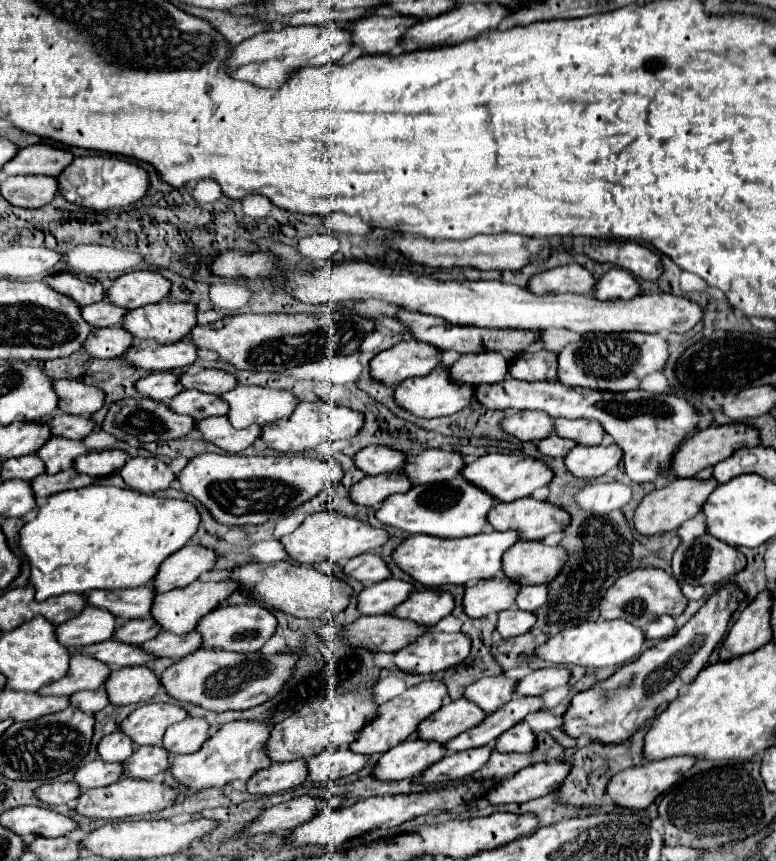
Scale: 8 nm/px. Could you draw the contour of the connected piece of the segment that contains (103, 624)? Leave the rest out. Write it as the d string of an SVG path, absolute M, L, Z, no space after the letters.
M85 608L79 616L55 626L55 636L65 648L77 648L97 644L111 638L115 628L109 612L97 612L97 608Z

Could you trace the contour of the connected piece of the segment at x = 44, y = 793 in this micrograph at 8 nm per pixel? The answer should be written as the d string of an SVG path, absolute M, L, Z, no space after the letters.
M73 782L43 784L35 790L35 798L41 802L49 802L49 806L57 806L57 804L71 806L73 800L77 800L77 794L79 794L79 790Z

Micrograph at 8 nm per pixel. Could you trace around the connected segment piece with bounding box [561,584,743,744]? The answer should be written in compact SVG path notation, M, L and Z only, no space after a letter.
M729 584L719 588L703 608L693 616L681 630L673 636L657 642L653 648L645 650L637 660L621 666L607 680L595 682L591 688L577 692L571 698L571 704L563 718L563 730L571 738L589 736L591 742L599 744L619 744L633 736L647 720L651 720L659 706L669 704L677 698L679 688L689 684L699 670L707 664L709 654L723 638L731 614L737 610L737 604L743 600L743 592Z

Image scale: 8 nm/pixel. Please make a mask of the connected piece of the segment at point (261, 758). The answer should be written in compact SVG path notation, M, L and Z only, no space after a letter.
M237 720L221 726L197 752L193 754L179 754L173 758L171 774L173 778L187 788L223 788L231 780L249 780L257 770L269 766L263 748L269 736L267 724L253 724L249 720Z

